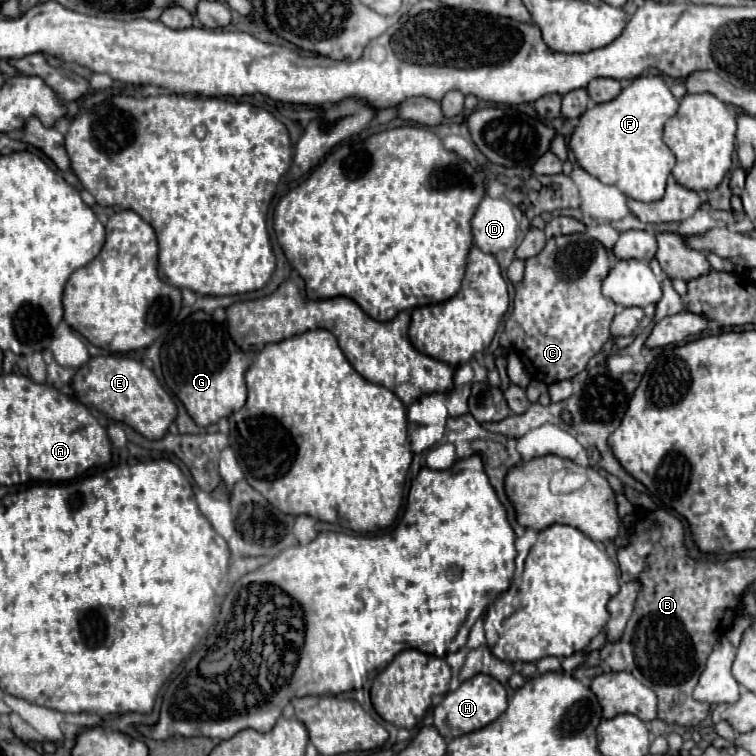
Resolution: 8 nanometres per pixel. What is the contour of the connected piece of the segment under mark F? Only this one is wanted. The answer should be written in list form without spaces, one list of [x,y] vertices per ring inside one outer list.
[[[640,76],[618,98],[594,104],[580,116],[580,124],[570,138],[570,148],[588,174],[618,186],[628,198],[640,202],[662,200],[666,180],[676,164],[674,154],[662,142],[662,128],[676,110],[678,102],[662,76]]]

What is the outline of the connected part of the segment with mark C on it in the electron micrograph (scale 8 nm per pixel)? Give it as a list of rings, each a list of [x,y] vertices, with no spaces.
[[[588,232],[570,234],[570,236],[556,236],[548,240],[544,250],[526,260],[526,272],[524,280],[516,284],[514,292],[514,310],[510,320],[506,322],[506,336],[512,342],[516,354],[520,356],[526,372],[544,382],[554,384],[566,378],[574,378],[578,372],[582,372],[592,356],[600,352],[600,348],[612,338],[610,324],[616,314],[616,304],[602,296],[600,286],[602,280],[608,274],[608,252],[604,246],[592,238]]]

